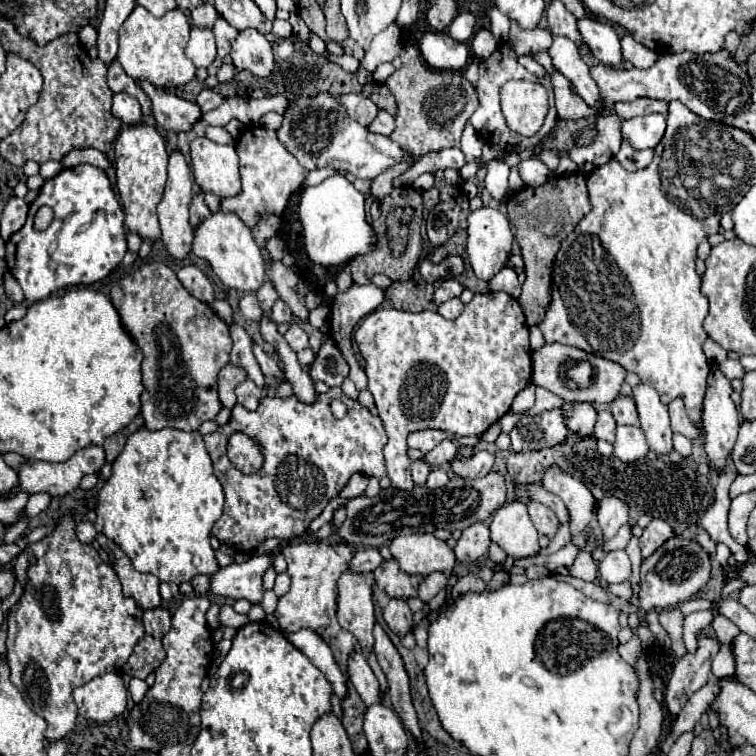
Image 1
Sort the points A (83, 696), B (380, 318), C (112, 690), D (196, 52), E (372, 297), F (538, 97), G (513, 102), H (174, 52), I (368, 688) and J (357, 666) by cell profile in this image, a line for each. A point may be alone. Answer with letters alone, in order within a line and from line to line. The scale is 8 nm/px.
A C
B
D
E
F G
H
I J

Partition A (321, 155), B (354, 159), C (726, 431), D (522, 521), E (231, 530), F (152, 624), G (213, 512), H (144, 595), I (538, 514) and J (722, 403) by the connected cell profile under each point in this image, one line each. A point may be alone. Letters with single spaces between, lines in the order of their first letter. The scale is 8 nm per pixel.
A B
C J
D
E
F
G
H
I

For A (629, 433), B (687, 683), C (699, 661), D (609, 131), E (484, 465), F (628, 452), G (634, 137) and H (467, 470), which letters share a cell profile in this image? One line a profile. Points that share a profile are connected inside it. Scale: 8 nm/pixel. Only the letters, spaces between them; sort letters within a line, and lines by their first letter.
A F
B C
D
E H
G

